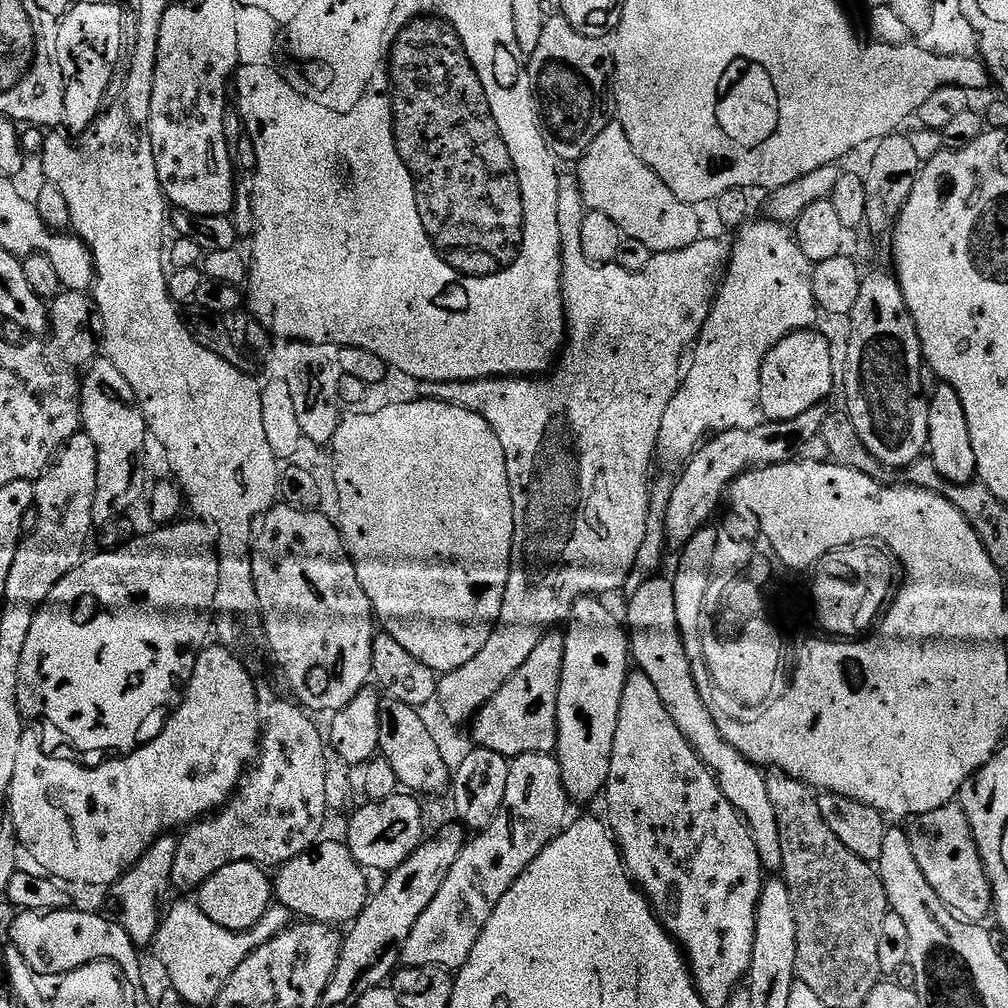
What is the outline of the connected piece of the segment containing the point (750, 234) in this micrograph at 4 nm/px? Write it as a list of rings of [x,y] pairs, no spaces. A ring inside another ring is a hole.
[[[767,218],[752,223],[739,229],[740,237],[731,245],[728,267],[691,353],[692,365],[687,365],[680,389],[662,414],[661,457],[687,461],[713,434],[741,427],[748,408],[755,409],[760,399],[760,371],[768,351],[783,336],[815,325],[814,265],[802,254],[793,229]]]

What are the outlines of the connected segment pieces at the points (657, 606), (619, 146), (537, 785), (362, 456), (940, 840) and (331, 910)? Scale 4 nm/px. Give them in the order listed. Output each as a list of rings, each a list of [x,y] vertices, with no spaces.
[[[663,575],[654,576],[652,579],[642,582],[638,590],[634,590],[627,597],[628,600],[628,624],[626,620],[626,631],[630,641],[630,656],[638,667],[644,671],[644,676],[649,680],[651,691],[662,698],[666,710],[670,710],[670,718],[682,730],[682,734],[692,744],[692,749],[698,754],[698,758],[712,771],[722,794],[735,807],[737,812],[742,814],[742,819],[748,828],[752,831],[754,846],[758,850],[758,858],[761,866],[764,867],[765,873],[776,874],[782,869],[782,838],[778,834],[778,818],[774,814],[774,802],[770,802],[770,794],[766,790],[766,776],[757,765],[750,763],[744,755],[714,726],[714,718],[711,717],[710,710],[706,708],[706,703],[702,700],[702,694],[699,693],[697,677],[692,677],[692,668],[694,661],[686,654],[686,646],[682,642],[682,634],[678,630],[678,614],[674,610],[674,586],[671,579]]]
[[[609,122],[606,130],[591,140],[583,152],[574,175],[580,184],[585,209],[606,214],[624,236],[638,238],[654,254],[682,250],[701,239],[700,216],[696,213],[699,211],[678,199],[670,186],[638,158],[620,123]]]
[[[547,752],[538,754],[522,754],[515,757],[509,763],[510,778],[506,778],[506,798],[502,802],[500,812],[494,818],[490,827],[483,829],[479,834],[467,841],[458,854],[458,862],[454,862],[450,874],[446,874],[446,882],[442,882],[442,890],[434,894],[434,902],[426,906],[422,918],[414,922],[414,930],[410,930],[410,938],[406,938],[403,963],[409,968],[421,968],[422,966],[438,966],[449,970],[458,970],[470,958],[470,950],[478,942],[486,922],[490,922],[490,914],[502,902],[506,890],[514,886],[514,882],[528,869],[530,862],[542,854],[544,847],[555,836],[559,836],[569,823],[568,804],[570,797],[564,788],[564,779],[560,769],[560,761],[555,755]]]
[[[451,399],[448,400],[408,400],[405,404],[392,404],[393,402],[388,402],[383,406],[377,407],[380,408],[377,412],[362,412],[364,410],[360,410],[356,412],[358,413],[357,416],[345,415],[341,419],[339,426],[337,426],[337,432],[334,434],[330,443],[330,450],[332,450],[332,476],[336,479],[336,500],[340,503],[340,520],[338,516],[340,535],[344,538],[344,546],[347,548],[349,556],[352,557],[352,563],[356,565],[358,582],[370,598],[375,619],[378,621],[379,627],[380,624],[384,627],[381,629],[387,635],[393,636],[405,650],[410,654],[414,654],[414,658],[418,658],[418,662],[430,666],[430,670],[434,670],[437,674],[453,672],[462,666],[466,666],[466,662],[470,662],[470,658],[474,658],[474,654],[478,654],[478,650],[482,650],[482,646],[486,646],[486,642],[490,638],[494,626],[500,620],[502,602],[506,594],[506,582],[510,578],[512,543],[514,542],[514,502],[512,501],[512,491],[510,490],[510,478],[506,474],[506,454],[502,450],[502,442],[498,442],[498,434],[494,434],[490,422],[486,422],[486,418],[482,418],[482,414],[478,414],[474,410],[464,407],[462,404],[457,404]]]
[[[953,802],[938,810],[930,810],[915,817],[911,824],[912,828],[907,829],[910,846],[934,894],[942,898],[947,908],[969,922],[984,922],[987,916],[989,919],[993,911],[992,884],[988,881],[984,863],[978,854],[978,846],[974,842],[970,822],[960,809],[959,803]]]
[[[324,838],[311,850],[280,865],[274,876],[274,896],[298,918],[317,924],[347,925],[357,920],[370,899],[369,873],[360,867],[347,843]]]

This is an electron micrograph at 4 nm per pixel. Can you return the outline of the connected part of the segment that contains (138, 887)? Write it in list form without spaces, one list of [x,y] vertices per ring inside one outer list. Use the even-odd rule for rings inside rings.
[[[165,834],[157,836],[156,840],[148,849],[146,854],[142,854],[142,858],[138,858],[138,862],[134,867],[127,872],[122,878],[118,878],[110,885],[110,892],[112,892],[112,908],[114,919],[116,923],[121,924],[126,930],[126,934],[130,934],[132,943],[136,945],[137,949],[145,950],[151,949],[156,942],[156,936],[159,933],[162,913],[165,911],[166,903],[164,899],[167,898],[168,892],[173,891],[172,886],[172,871],[174,870],[174,857],[178,855],[178,839],[175,835]]]

